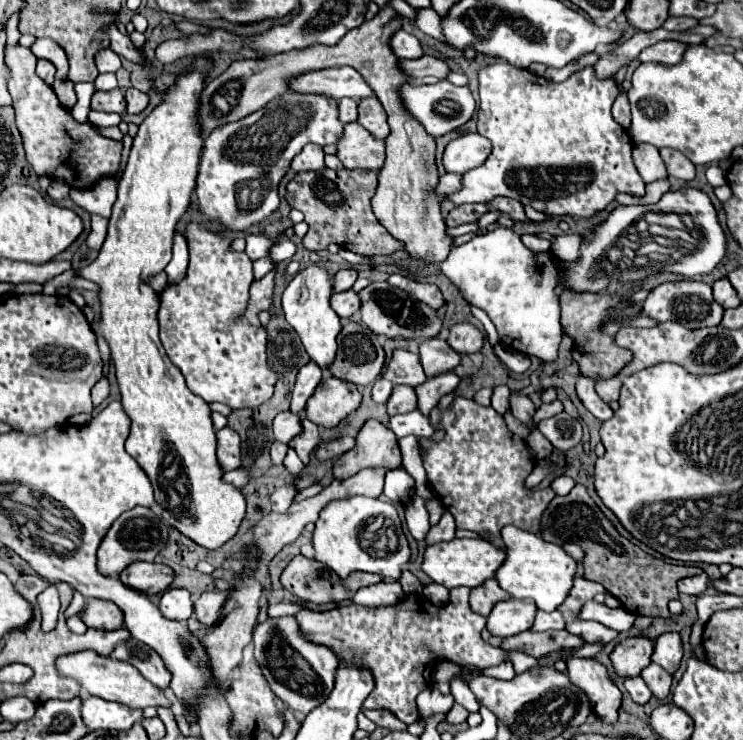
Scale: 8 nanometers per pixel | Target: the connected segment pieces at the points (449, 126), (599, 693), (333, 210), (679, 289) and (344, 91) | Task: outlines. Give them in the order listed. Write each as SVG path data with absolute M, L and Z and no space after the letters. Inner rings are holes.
M439 81L435 85L403 85L401 97L405 103L405 109L423 123L427 133L433 137L441 137L461 125L465 125L473 113L475 113L475 99L469 91L469 87L457 87L449 81Z
M571 657L567 663L567 675L573 685L579 685L595 705L595 715L607 723L617 721L617 711L621 707L621 691L611 681L607 669L595 659Z
M325 169L323 173L297 173L295 179L287 185L287 201L293 209L303 211L305 223L309 225L307 235L303 237L303 245L309 251L327 249L329 243L337 243L357 255L375 257L375 255L391 255L403 249L403 243L395 241L383 225L379 225L377 217L371 211L371 197L377 189L377 173L365 169L343 169L335 173L333 169Z
M675 281L675 283L663 283L655 287L647 301L643 303L643 313L649 317L657 319L659 323L663 321L677 321L687 329L703 329L703 327L715 327L723 319L723 307L713 299L711 295L711 285L703 281Z
M351 67L309 71L293 77L287 85L291 91L297 91L297 93L319 93L333 99L351 97L359 101L373 95L371 87L365 83L361 73Z

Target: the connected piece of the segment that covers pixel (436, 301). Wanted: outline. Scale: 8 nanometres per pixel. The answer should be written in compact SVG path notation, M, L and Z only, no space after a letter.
M393 273L389 277L389 283L395 285L395 287L399 287L399 289L403 289L405 293L411 293L413 297L417 297L423 303L427 303L433 309L441 309L445 305L445 299L443 299L441 291L435 285L431 285L431 283L413 281L413 279L409 279L409 277L401 275L401 273Z

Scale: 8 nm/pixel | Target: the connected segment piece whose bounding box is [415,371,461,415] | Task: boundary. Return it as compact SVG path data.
M451 371L447 373L441 373L437 377L431 377L427 379L425 383L421 383L419 387L415 387L415 393L417 393L417 399L419 399L419 411L423 415L429 415L431 409L439 403L439 399L451 391L455 391L459 387L459 377Z

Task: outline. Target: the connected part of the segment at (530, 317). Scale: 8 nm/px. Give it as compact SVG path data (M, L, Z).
M499 227L477 235L473 241L455 247L447 261L437 267L469 305L489 315L507 349L537 357L545 363L557 359L563 329L559 323L559 297L555 289L561 283L561 271L553 269L555 273L551 273L551 269L543 269L537 261L537 253L523 245L519 233Z

